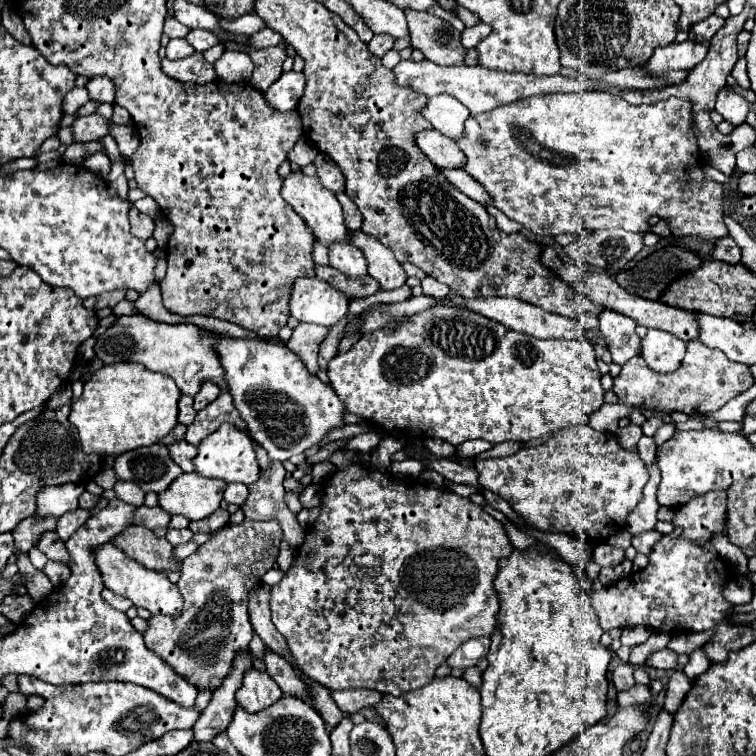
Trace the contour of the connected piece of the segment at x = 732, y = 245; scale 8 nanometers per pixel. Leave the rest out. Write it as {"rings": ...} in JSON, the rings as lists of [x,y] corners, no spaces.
{"rings":[[[728,236],[722,238],[714,250],[714,258],[722,260],[722,262],[730,262],[730,264],[738,264],[740,262],[740,248],[736,246],[736,242]]]}

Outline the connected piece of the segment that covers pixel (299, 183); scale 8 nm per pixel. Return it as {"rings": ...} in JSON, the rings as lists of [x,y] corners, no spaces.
{"rings":[[[290,172],[290,176],[284,180],[282,186],[282,198],[298,212],[298,216],[308,224],[308,228],[312,230],[312,234],[316,236],[316,240],[324,246],[330,246],[334,242],[344,242],[348,236],[348,228],[344,224],[342,218],[342,208],[336,200],[336,196],[322,188],[320,182],[312,176],[304,176],[302,172]]]}

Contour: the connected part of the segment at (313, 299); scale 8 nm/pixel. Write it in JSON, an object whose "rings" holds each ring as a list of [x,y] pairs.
{"rings":[[[296,278],[290,292],[290,316],[300,322],[334,326],[348,312],[350,298],[318,278]]]}

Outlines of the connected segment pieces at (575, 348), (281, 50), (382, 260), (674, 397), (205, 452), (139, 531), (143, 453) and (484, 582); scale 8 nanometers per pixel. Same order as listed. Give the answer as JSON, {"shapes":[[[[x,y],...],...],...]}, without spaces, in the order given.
{"shapes":[[[[434,306],[418,316],[412,316],[410,320],[404,320],[400,324],[396,324],[394,328],[384,328],[372,334],[362,336],[346,354],[336,354],[330,364],[328,364],[328,378],[330,384],[336,392],[336,396],[340,396],[340,400],[344,400],[344,406],[348,412],[366,418],[370,424],[376,424],[380,430],[386,430],[390,436],[402,438],[404,442],[416,442],[416,440],[424,440],[424,438],[440,438],[450,442],[452,446],[458,446],[460,442],[472,440],[472,438],[482,438],[490,444],[502,444],[502,442],[528,442],[528,440],[536,440],[536,438],[544,438],[546,434],[558,432],[562,428],[568,426],[580,426],[586,424],[590,420],[590,414],[596,412],[602,404],[604,404],[604,390],[600,384],[600,370],[596,364],[596,352],[592,348],[592,344],[588,344],[586,340],[538,340],[532,336],[524,336],[512,330],[506,330],[502,324],[488,320],[486,316],[474,314],[470,310],[462,310],[456,306]]],[[[228,41],[223,44],[225,50],[246,51],[252,62],[254,62],[254,74],[250,84],[260,88],[260,92],[266,92],[272,82],[276,82],[282,74],[282,62],[286,60],[286,42],[280,42],[276,46],[264,49],[253,49],[245,47],[234,41]]],[[[356,230],[350,232],[350,244],[356,244],[356,248],[364,252],[364,258],[368,262],[368,274],[380,280],[382,290],[400,288],[406,284],[408,274],[404,272],[402,264],[392,256],[392,250],[382,246],[374,236]]],[[[700,340],[688,342],[688,352],[682,360],[682,366],[672,374],[656,374],[652,372],[642,356],[628,360],[622,366],[620,376],[614,378],[614,392],[622,404],[644,408],[652,412],[684,412],[688,416],[694,414],[710,414],[722,408],[730,398],[748,390],[752,386],[752,374],[746,364],[736,364],[728,360],[720,350],[712,350],[704,346]]],[[[222,424],[216,432],[212,432],[206,440],[198,444],[198,454],[192,460],[194,470],[200,476],[206,478],[220,478],[224,482],[242,482],[242,484],[252,484],[258,480],[260,468],[256,464],[254,448],[250,442],[250,436],[242,430],[238,430],[232,424]]],[[[128,526],[120,536],[114,536],[110,544],[116,544],[128,558],[150,570],[180,570],[180,562],[172,560],[172,544],[166,538],[154,536],[154,532],[144,526]]],[[[152,444],[116,456],[114,472],[118,480],[136,482],[144,492],[160,494],[182,474],[182,468],[170,458],[164,444]]],[[[348,466],[344,470],[338,470],[324,482],[324,496],[322,496],[322,514],[318,520],[310,526],[304,544],[296,552],[296,560],[290,566],[290,570],[284,574],[284,578],[272,586],[270,592],[270,610],[272,610],[272,622],[278,628],[278,632],[286,638],[290,658],[294,662],[294,668],[322,684],[328,690],[342,690],[342,688],[370,688],[378,690],[380,694],[392,694],[400,696],[406,690],[420,688],[430,682],[434,670],[444,662],[462,642],[474,638],[474,636],[490,636],[496,626],[496,614],[498,614],[498,594],[494,590],[494,578],[498,572],[498,560],[506,558],[512,552],[512,544],[506,536],[504,524],[492,518],[488,512],[484,512],[480,506],[470,502],[470,498],[462,498],[454,492],[428,488],[420,482],[412,480],[398,480],[392,474],[360,468],[360,466]]]]}

